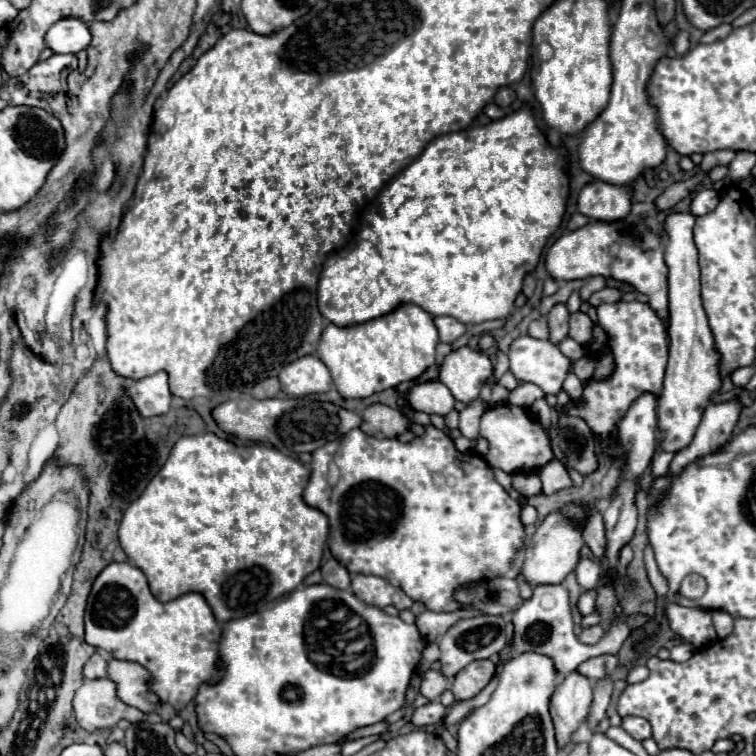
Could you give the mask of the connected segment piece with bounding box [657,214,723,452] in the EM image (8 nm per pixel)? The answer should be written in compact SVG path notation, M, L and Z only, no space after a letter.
M671 214L665 220L665 230L669 234L665 250L665 262L669 268L669 362L663 392L657 402L657 428L663 434L661 450L665 452L677 452L691 444L703 416L703 408L707 408L711 396L717 394L723 384L723 376L719 372L719 352L715 352L715 340L699 296L699 264L691 232L693 224L695 218L691 214Z

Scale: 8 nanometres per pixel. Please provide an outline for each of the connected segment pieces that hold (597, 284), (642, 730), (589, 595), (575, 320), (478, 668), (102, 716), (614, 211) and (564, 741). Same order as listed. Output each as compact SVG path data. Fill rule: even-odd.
M601 276L589 278L589 280L587 280L587 284L579 290L579 294L581 294L581 302L587 302L587 300L589 300L589 296L591 296L593 292L601 290L603 286L605 286L605 278L601 278Z
M627 716L623 718L623 724L621 724L635 740L643 742L647 738L651 738L651 726L645 718L635 718L635 716Z
M595 590L583 592L583 594L579 596L579 600L577 600L577 608L579 608L579 612L581 612L583 616L593 614L593 612L595 612Z
M577 312L577 314L571 314L571 324L569 324L569 336L575 338L579 344L587 344L591 340L591 320L587 314L583 312Z
M475 660L475 662L471 662L453 680L451 692L453 692L455 700L469 700L469 698L477 696L487 686L493 672L495 672L495 664L491 660Z
M111 678L85 680L73 698L73 708L81 728L89 732L111 728L121 718L127 718L129 722L161 722L161 716L157 712L141 714L137 708L123 704L117 696L117 688Z
M591 180L579 194L579 212L603 222L621 220L631 212L631 198L631 186L615 188L615 184L599 184L599 180Z
M569 672L557 686L551 698L551 718L555 724L555 736L559 750L565 750L577 730L587 722L593 702L593 682L577 672Z

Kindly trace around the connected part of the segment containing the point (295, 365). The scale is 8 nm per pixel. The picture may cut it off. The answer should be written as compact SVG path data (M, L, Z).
M303 356L291 364L287 364L279 372L281 388L289 396L307 396L307 394L321 394L333 388L331 374L327 366L315 356Z

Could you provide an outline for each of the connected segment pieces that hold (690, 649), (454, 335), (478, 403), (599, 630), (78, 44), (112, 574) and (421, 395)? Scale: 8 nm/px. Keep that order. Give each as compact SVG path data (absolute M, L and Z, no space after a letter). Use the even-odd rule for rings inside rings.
M683 642L683 644L671 648L671 660L685 662L685 660L689 660L693 656L693 652L695 652L695 646L689 644L689 642Z
M437 316L435 318L435 326L439 330L441 342L447 342L447 344L455 342L457 338L461 338L467 332L467 326L461 324L459 320L451 318L451 316Z
M475 398L465 406L465 410L459 412L459 430L465 438L469 440L479 438L479 420L487 408L489 408L487 402L483 402L481 398Z
M591 626L591 628L583 630L583 634L581 634L579 640L583 644L597 644L603 636L605 636L605 628L603 626Z
M63 18L47 32L47 46L57 54L77 54L91 44L91 30L85 22Z
M127 562L109 564L93 582L93 588L87 600L87 610L85 610L87 644L115 654L113 658L117 660L135 660L141 666L145 666L153 676L153 684L151 684L153 692L163 702L173 704L175 710L181 710L189 700L195 698L201 682L219 678L219 672L215 670L215 662L219 656L217 654L219 638L221 638L219 624L215 622L213 612L201 594L189 592L167 604L161 604L149 592L145 574L137 566L127 564Z
M425 382L425 384L417 384L409 392L409 404L413 404L413 408L417 412L447 416L453 410L455 398L445 384Z

